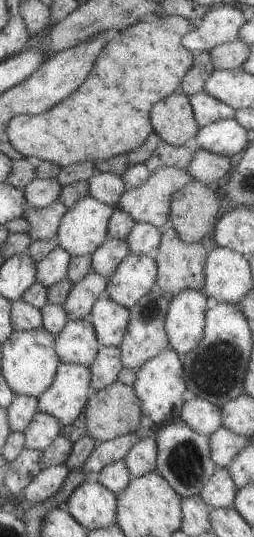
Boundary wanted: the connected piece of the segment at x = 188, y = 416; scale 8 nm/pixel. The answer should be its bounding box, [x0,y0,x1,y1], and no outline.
[177,398,221,435]

